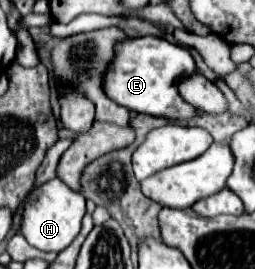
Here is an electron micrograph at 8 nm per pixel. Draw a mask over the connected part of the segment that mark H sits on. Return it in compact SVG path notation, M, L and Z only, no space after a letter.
M54 178L34 190L32 198L24 206L20 232L38 250L44 252L62 252L78 236L82 218L86 214L86 200L82 194L70 190L60 178Z

